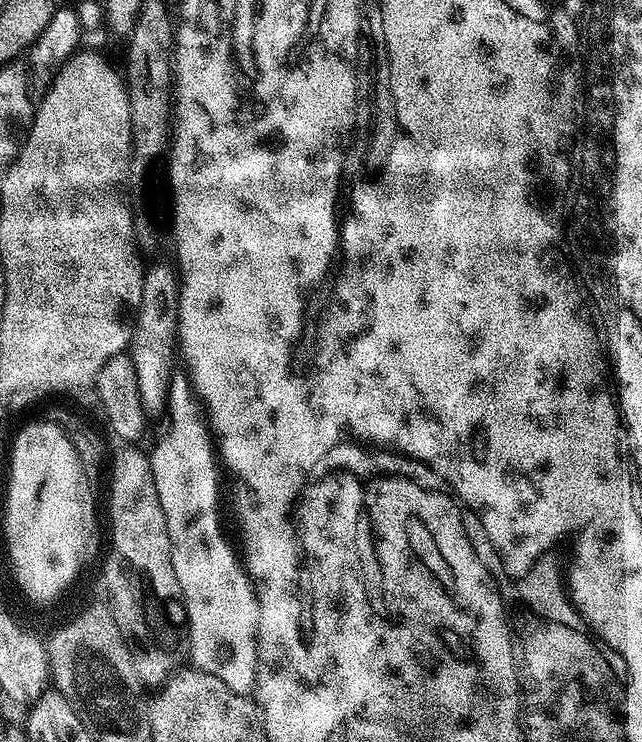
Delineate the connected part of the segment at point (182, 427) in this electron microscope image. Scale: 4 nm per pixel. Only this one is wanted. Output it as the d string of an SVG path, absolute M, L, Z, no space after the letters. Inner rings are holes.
M173 379L169 386L166 417L168 416L168 434L156 444L156 449L151 449L152 473L154 474L154 486L158 490L158 498L162 502L162 510L166 514L166 526L172 543L172 565L174 574L178 578L178 586L184 591L184 608L188 612L188 656L193 668L200 669L206 674L214 674L214 678L222 678L230 690L234 690L243 696L249 695L256 686L256 623L258 622L258 602L256 601L256 589L252 587L252 579L244 571L241 557L237 549L228 545L224 532L220 529L220 480L221 469L218 467L218 456L214 451L214 437L202 415L201 405L198 403L187 379Z

